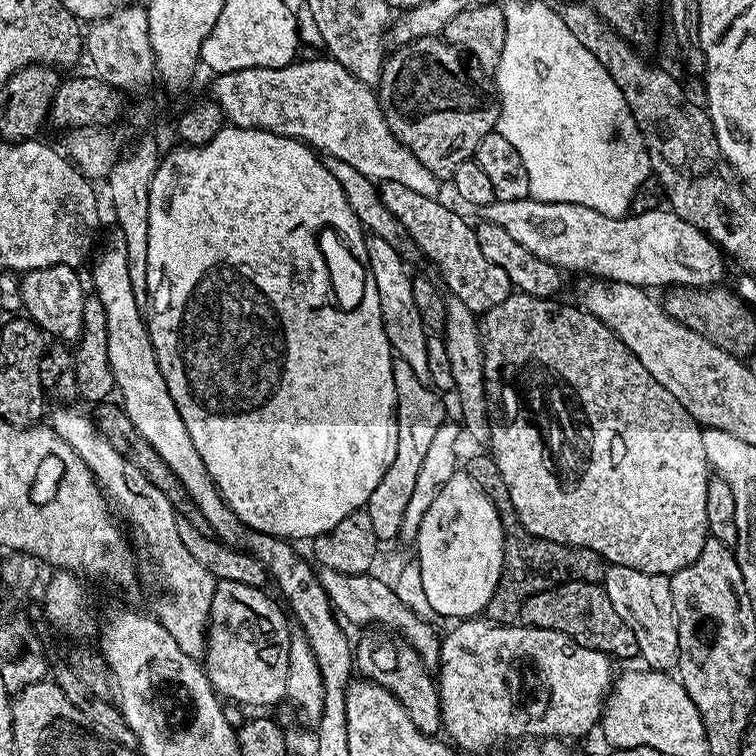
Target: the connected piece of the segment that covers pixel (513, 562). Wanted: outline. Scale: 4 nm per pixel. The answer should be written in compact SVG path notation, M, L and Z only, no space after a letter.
M491 455L470 457L466 471L470 478L474 478L478 490L488 495L490 502L498 510L500 525L504 527L504 565L500 571L498 586L486 609L487 619L493 624L516 624L520 620L524 603L540 591L550 590L572 580L585 580L591 584L600 584L603 581L606 567L603 556L589 548L570 548L566 544L531 536L520 525L510 502L510 494L506 490L506 482L502 482L502 474L498 474L498 466L492 461Z

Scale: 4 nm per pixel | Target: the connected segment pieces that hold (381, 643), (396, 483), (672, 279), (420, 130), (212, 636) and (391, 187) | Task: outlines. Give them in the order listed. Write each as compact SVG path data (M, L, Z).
M379 626L369 627L354 640L354 668L363 679L382 686L410 714L410 722L422 734L436 736L441 731L440 689L433 673L424 665L424 659L407 644L406 641Z
M393 359L394 390L396 391L396 425L398 426L398 450L394 454L394 462L382 474L382 482L374 486L374 494L370 494L366 511L370 514L370 523L374 525L377 541L395 541L400 535L402 518L413 493L414 482L417 481L418 470L434 434L446 421L444 408L440 405L441 397L425 381L410 370L407 362Z
M531 198L518 202L502 202L496 199L483 208L482 216L487 223L502 226L502 230L506 230L506 234L510 234L510 238L514 238L518 246L526 246L530 254L561 270L569 268L572 272L589 272L587 275L592 278L617 284L632 284L635 288L645 290L667 289L669 286L719 285L724 276L725 253L700 228L683 220L677 212L663 210L659 206L644 214L607 216L598 214L598 210L590 210L590 206L574 202L542 202Z
M439 35L411 40L395 50L397 52L393 56L391 53L385 59L378 83L378 99L386 126L390 126L394 138L398 138L398 142L406 146L406 150L410 150L410 154L414 154L414 158L418 158L418 162L430 170L437 180L451 181L454 170L458 170L462 162L475 157L478 142L494 131L500 116L500 101L492 98L488 104L483 92L486 77L461 49Z
M217 580L206 621L206 647L202 652L202 667L208 683L217 697L236 704L249 704L264 710L267 704L283 701L286 696L286 670L288 669L288 634L290 622L284 618L281 605L264 593L263 587L246 586L242 582Z
M385 180L378 191L386 210L394 214L396 221L408 232L408 237L416 243L419 255L424 255L440 271L445 286L452 291L451 295L461 300L471 312L489 312L513 295L514 289L510 278L506 278L506 270L486 259L486 254L482 254L478 247L475 227L471 223L468 225L454 209L439 204L441 201L433 196L423 196L418 190L410 190L410 186L402 186L402 182Z

